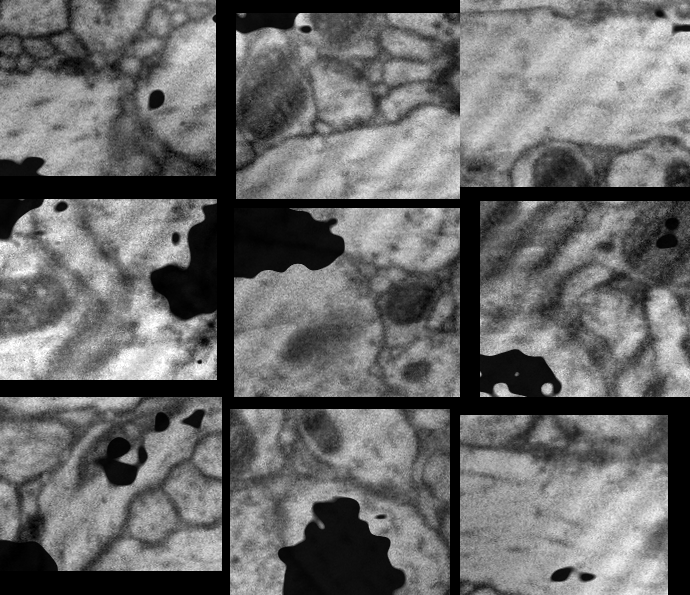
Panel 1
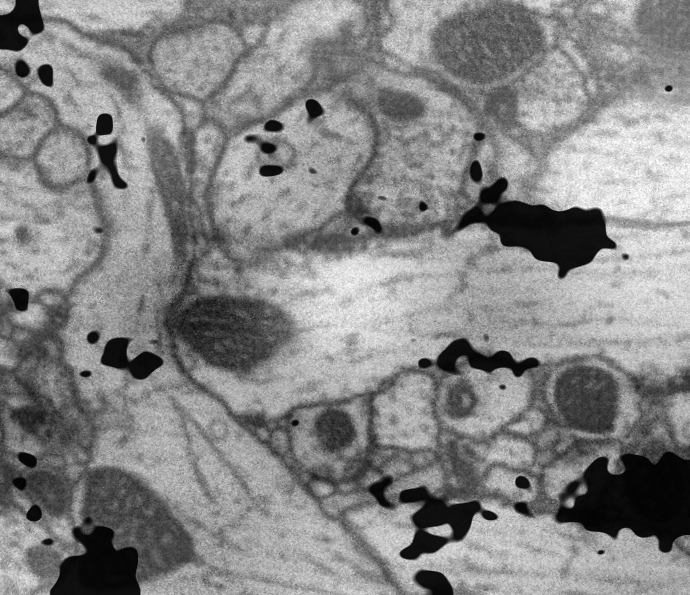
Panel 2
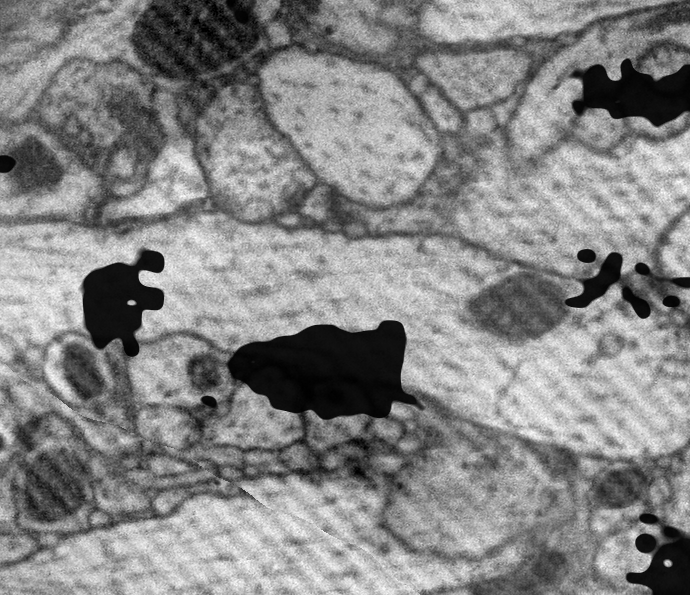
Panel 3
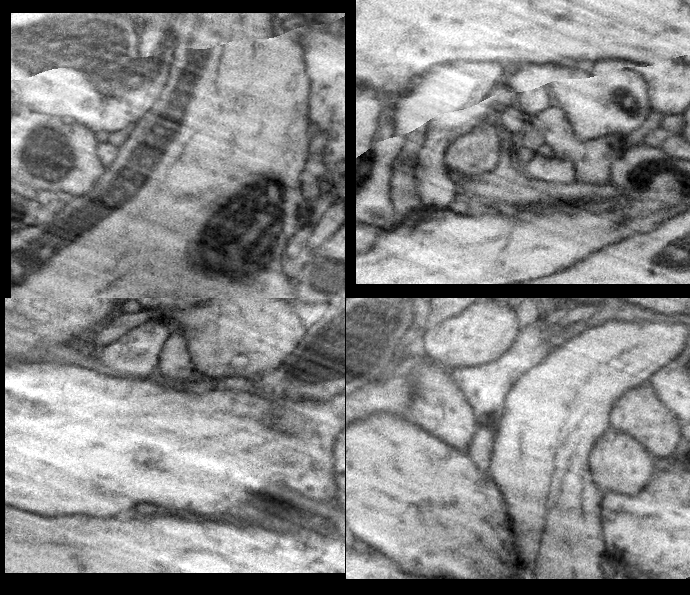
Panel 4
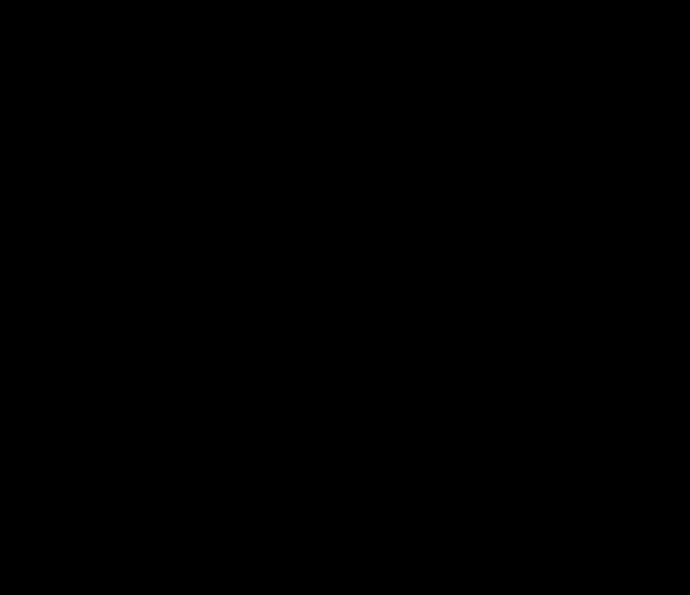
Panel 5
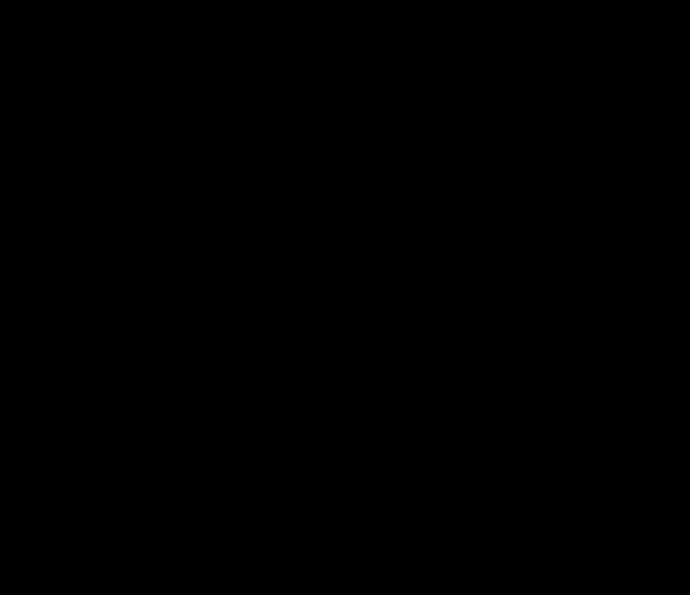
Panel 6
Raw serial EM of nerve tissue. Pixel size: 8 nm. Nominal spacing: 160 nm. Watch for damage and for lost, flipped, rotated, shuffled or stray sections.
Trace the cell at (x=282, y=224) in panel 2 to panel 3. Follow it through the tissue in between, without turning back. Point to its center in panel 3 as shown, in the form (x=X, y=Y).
(x=358, y=124)

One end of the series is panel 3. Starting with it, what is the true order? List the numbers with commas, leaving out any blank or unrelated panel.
3, 1, 2, 4

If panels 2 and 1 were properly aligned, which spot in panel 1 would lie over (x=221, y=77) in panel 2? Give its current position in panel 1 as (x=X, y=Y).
(x=0, y=449)

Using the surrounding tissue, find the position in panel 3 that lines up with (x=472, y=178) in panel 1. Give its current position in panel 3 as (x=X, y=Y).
(x=26, y=396)

